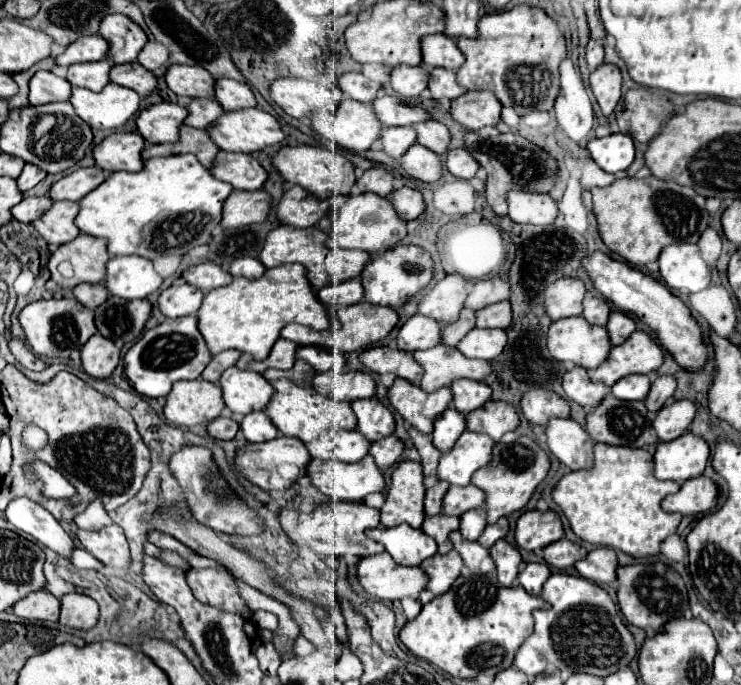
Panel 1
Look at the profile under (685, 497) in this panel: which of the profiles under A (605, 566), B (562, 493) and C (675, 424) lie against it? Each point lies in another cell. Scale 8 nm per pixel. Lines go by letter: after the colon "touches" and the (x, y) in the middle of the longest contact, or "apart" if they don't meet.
A: apart
B: touches (668, 510)
C: apart

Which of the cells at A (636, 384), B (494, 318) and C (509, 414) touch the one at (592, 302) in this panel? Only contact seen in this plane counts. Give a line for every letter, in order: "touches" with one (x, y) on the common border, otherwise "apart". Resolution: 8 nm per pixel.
A: apart
B: apart
C: apart

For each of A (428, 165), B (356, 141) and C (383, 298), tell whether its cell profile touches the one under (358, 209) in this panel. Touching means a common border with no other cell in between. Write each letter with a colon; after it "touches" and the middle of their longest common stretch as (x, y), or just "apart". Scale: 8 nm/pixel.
A: apart
B: apart
C: touches (390, 248)

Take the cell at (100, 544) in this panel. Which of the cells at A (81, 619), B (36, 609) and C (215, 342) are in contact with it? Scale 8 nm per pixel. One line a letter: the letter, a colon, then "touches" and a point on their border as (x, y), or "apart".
A: apart
B: apart
C: apart

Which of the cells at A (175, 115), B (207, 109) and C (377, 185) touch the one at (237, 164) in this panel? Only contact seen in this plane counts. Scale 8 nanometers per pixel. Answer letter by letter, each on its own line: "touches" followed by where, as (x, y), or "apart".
A: apart
B: apart
C: apart

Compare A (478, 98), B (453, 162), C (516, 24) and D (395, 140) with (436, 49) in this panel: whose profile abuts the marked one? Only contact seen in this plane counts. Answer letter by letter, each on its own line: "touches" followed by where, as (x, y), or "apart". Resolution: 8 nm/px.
A: apart
B: apart
C: touches (463, 54)
D: apart

